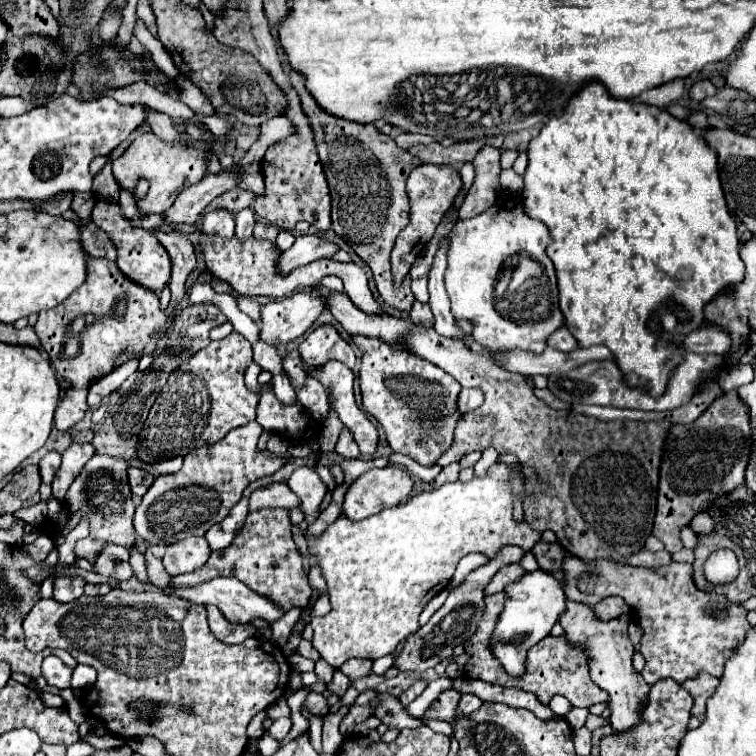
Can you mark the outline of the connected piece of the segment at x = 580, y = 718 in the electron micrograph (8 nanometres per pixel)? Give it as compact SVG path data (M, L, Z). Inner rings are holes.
M573 707L566 715L566 721L572 729L580 729L580 727L584 727L586 717L588 717L588 709L578 709L578 707Z

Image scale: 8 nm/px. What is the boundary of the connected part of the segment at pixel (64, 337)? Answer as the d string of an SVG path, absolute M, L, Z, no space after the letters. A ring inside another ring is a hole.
M88 255L86 271L88 271L88 279L82 283L82 287L78 287L68 299L64 299L64 303L56 305L54 309L40 311L38 321L34 325L34 331L40 337L42 349L48 353L52 367L60 377L72 383L72 389L64 393L60 407L56 409L54 427L58 431L66 431L74 427L86 415L88 411L86 395L90 381L108 375L112 369L134 357L152 355L156 349L156 341L152 341L154 331L164 325L170 327L166 313L160 311L158 295L124 279L124 275L120 273L114 261L94 259ZM118 301L124 303L124 315L114 317L112 311L116 309ZM76 317L84 317L86 325L74 339L70 323ZM70 341L72 343L78 341L78 345L68 347Z

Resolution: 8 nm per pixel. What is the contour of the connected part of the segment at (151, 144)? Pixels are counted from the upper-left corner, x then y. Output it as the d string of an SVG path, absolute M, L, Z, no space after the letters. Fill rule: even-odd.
M180 131L180 135L186 137L190 141L190 145L180 145L180 143L170 145L170 143L160 141L154 133L142 133L126 149L126 153L112 163L112 175L114 175L116 183L118 183L118 187L122 191L128 191L134 197L140 215L164 213L174 203L176 195L182 189L198 183L206 175L206 155L204 155L204 151L210 149L212 145L194 141L192 137L188 137L182 131ZM140 179L146 179L150 183L150 189L148 189L144 199L138 199L136 193L134 193Z

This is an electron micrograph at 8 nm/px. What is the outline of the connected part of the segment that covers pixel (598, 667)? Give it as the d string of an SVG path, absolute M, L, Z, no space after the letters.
M566 599L566 611L560 615L558 623L564 627L568 641L576 645L584 645L586 651L590 653L590 677L594 683L598 683L608 695L608 707L612 709L612 731L616 735L630 731L640 723L640 711L644 709L644 703L648 703L648 691L650 685L644 683L642 675L632 667L632 655L634 655L634 645L628 639L628 625L630 625L632 615L620 615L610 621L602 621L594 615L592 605L576 603Z

